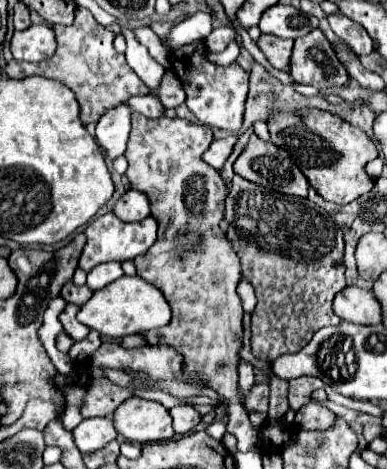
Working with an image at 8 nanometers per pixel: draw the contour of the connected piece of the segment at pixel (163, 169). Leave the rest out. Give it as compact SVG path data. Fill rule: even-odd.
M140 113L132 115L132 131L126 147L128 171L126 177L132 189L142 191L150 199L152 217L158 219L158 239L156 243L140 257L134 259L136 273L148 283L156 285L172 307L170 325L154 331L144 331L144 339L148 345L168 345L174 347L182 359L182 381L204 381L210 389L214 389L220 397L220 405L226 407L228 425L226 431L236 437L236 449L260 451L260 429L250 423L248 411L240 403L238 395L238 363L242 349L242 301L236 293L236 287L241 275L241 265L238 255L226 239L226 225L220 227L224 219L224 200L228 189L216 169L202 161L202 153L214 141L212 129L202 123L192 123L186 119L148 119Z

